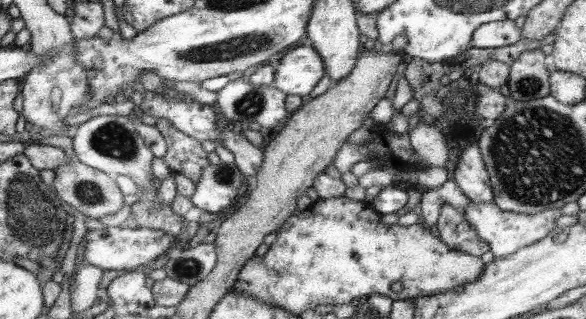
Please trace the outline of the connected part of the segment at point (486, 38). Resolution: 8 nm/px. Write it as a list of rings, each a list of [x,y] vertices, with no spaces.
[[[493,21],[481,25],[473,36],[472,47],[489,49],[513,45],[522,39],[522,32],[514,21]]]

